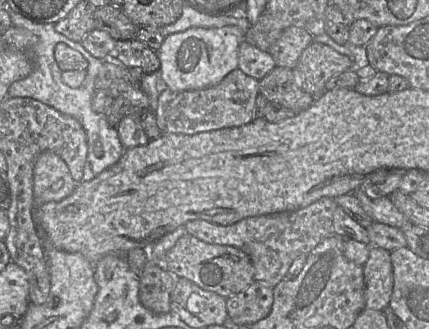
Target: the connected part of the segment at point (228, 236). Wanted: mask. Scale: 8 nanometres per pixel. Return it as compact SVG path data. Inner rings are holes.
M323 197L309 206L293 212L248 217L228 226L214 224L201 219L189 221L184 226L188 234L201 241L209 244L233 246L242 250L249 256L255 268L254 281L275 287L285 278L296 258L308 255L323 239L333 233L333 215L337 207L338 205L333 198Z

